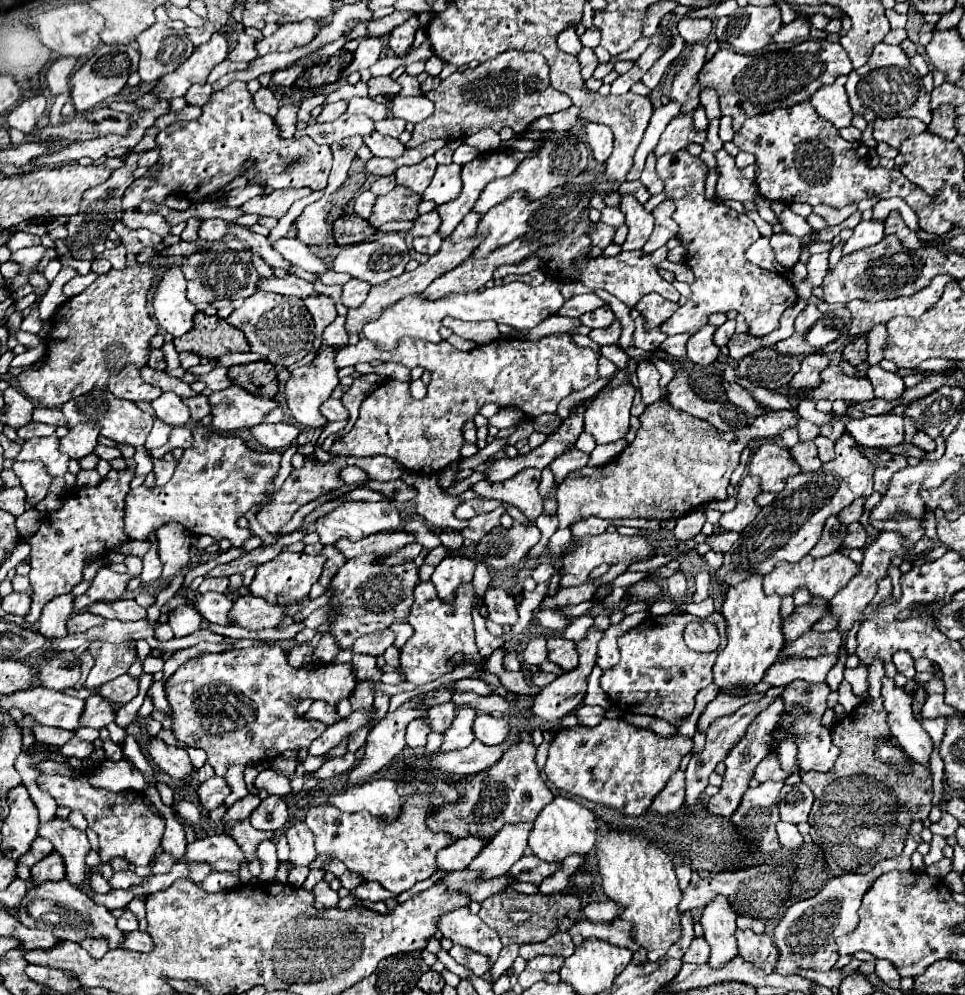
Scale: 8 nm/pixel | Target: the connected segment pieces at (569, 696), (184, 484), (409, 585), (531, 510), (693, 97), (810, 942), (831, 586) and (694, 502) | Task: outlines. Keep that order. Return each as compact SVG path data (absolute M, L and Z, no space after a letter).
M593 627L589 629L587 633L587 639L579 641L577 643L577 651L579 651L579 667L575 671L567 671L563 673L561 677L557 677L557 681L549 683L537 697L535 697L535 703L531 705L531 717L527 717L529 725L533 727L539 727L539 725L551 725L551 723L557 723L561 721L561 717L565 717L567 713L571 713L585 697L585 691L587 691L587 677L591 673L591 669L595 667L595 653L597 653L597 643L601 637L593 637Z
M193 427L195 443L185 449L177 461L175 473L163 487L135 487L125 499L125 533L129 539L145 541L165 523L181 523L193 535L211 535L215 541L227 537L233 547L241 547L251 535L249 529L239 529L237 519L255 503L265 499L269 483L279 473L281 453L251 451L239 437L225 437L211 427Z
M365 555L347 561L339 573L333 577L331 587L335 595L331 597L331 605L337 607L337 615L333 617L331 625L321 625L321 633L333 633L341 649L351 647L361 635L373 633L377 629L385 629L391 623L405 623L411 603L413 603L413 589L419 583L417 565L373 565L377 555Z
M523 469L507 481L499 481L499 483L479 481L473 485L473 491L479 497L507 501L515 505L529 521L535 521L543 513L543 501L537 493L539 479L541 479L539 469Z
M701 43L699 47L689 47L683 63L679 65L679 71L675 73L673 85L671 85L671 101L681 105L681 113L695 111L699 107L699 85L697 85L697 73L701 71L705 63L707 47Z
M907 835L905 849L895 859L885 859L871 869L867 875L841 875L831 879L815 897L793 903L781 921L775 927L775 945L779 949L779 961L775 963L775 973L779 975L799 975L801 971L829 971L839 959L837 945L833 937L841 937L845 933L851 933L857 927L857 909L861 905L861 897L865 889L869 889L869 883L873 883L873 877L879 877L885 871L907 871L911 869L911 853L921 843L919 835Z
M831 553L821 559L813 559L811 555L805 555L797 563L781 563L781 565L777 565L777 569L773 569L773 573L765 575L763 591L767 595L775 595L775 593L777 595L793 595L793 591L797 587L807 587L813 597L831 601L833 593L837 593L837 589L843 589L857 575L857 569L859 569L857 563L853 563L849 557L845 557L841 553Z
M659 399L639 417L641 427L631 445L625 447L611 463L603 467L583 467L569 473L557 487L557 519L559 529L549 539L549 559L555 573L547 581L547 597L553 597L561 579L561 555L569 543L569 525L577 519L595 515L603 519L679 519L697 507L727 499L729 477L739 465L741 451L755 437L777 437L783 429L797 427L797 409L779 409L755 417L747 427L733 431L719 431L709 421L693 417L685 411L673 409Z

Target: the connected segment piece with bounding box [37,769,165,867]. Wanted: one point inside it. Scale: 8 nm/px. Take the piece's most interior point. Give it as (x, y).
(126, 826)

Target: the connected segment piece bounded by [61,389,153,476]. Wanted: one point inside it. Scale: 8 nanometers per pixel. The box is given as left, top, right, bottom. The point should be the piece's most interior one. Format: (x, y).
(122, 421)

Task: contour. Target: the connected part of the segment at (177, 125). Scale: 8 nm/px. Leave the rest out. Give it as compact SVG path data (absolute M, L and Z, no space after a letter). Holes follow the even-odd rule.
M243 81L211 95L203 105L203 113L195 121L175 121L157 135L161 145L161 159L153 165L145 177L135 179L123 197L123 209L139 207L143 199L163 203L169 193L183 193L189 201L199 203L211 199L215 191L225 187L233 177L245 175L251 183L265 183L265 193L285 187L311 187L313 191L327 187L331 171L329 149L315 147L311 137L279 139L275 121L253 107L253 97ZM247 159L255 159L257 165L249 171L241 171ZM327 159L327 161L315 161Z

